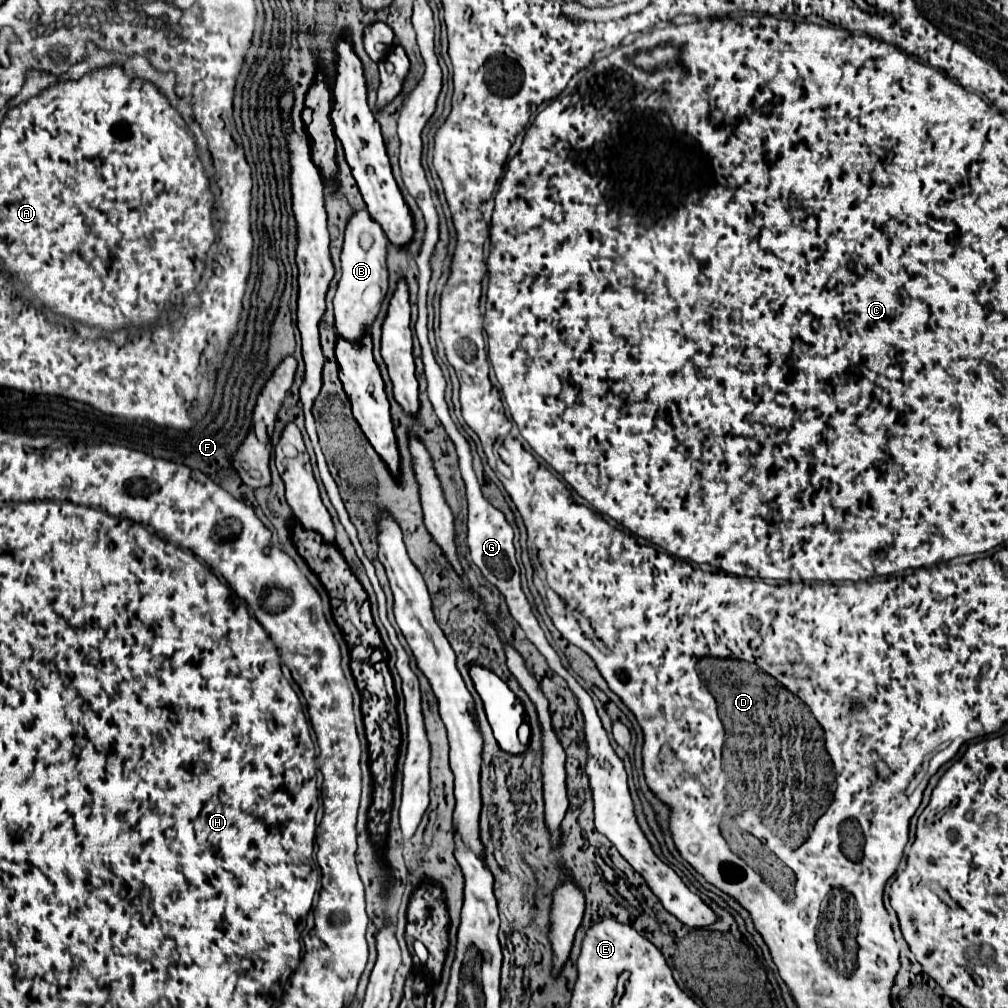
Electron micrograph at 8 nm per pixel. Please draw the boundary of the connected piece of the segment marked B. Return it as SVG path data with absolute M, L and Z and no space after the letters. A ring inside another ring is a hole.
M367 208L355 210L345 226L345 236L343 236L343 250L341 250L341 278L337 280L337 292L333 298L333 308L335 308L335 328L343 338L349 338L351 342L357 342L365 330L371 328L381 302L387 294L387 266L385 266L385 256L387 256L387 236L383 228L369 216ZM369 232L373 236L373 246L369 250L363 250L359 246L359 234Z

